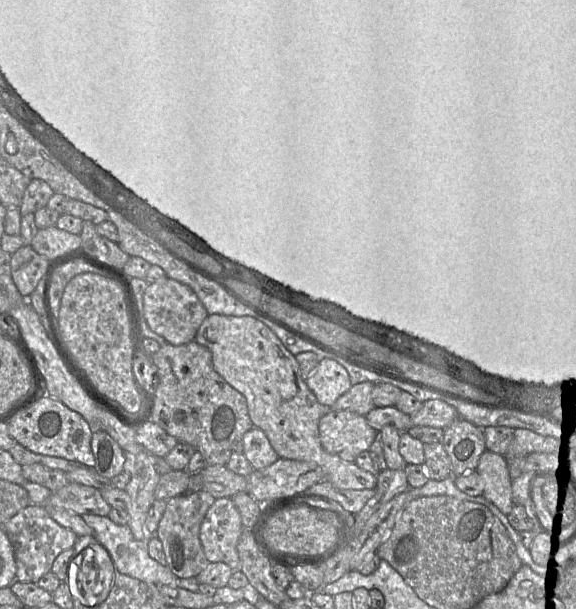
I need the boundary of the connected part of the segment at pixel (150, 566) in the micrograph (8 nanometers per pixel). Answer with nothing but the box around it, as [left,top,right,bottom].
[83,515,176,587]

